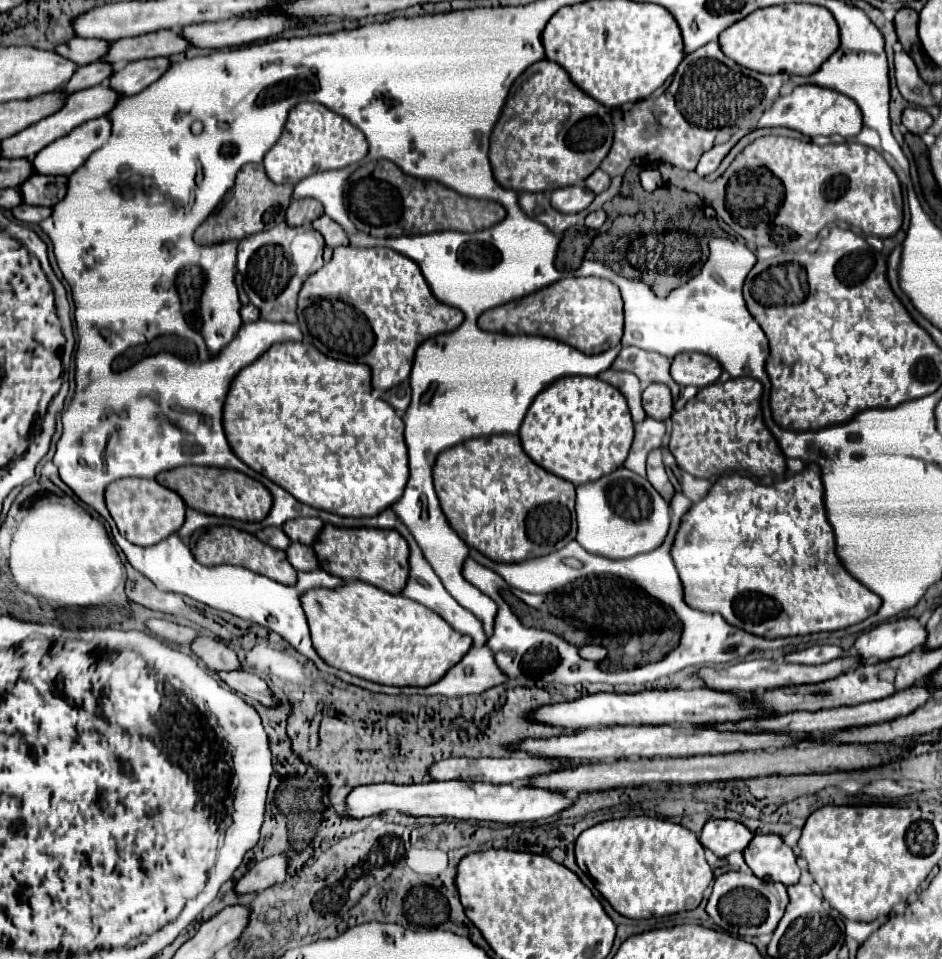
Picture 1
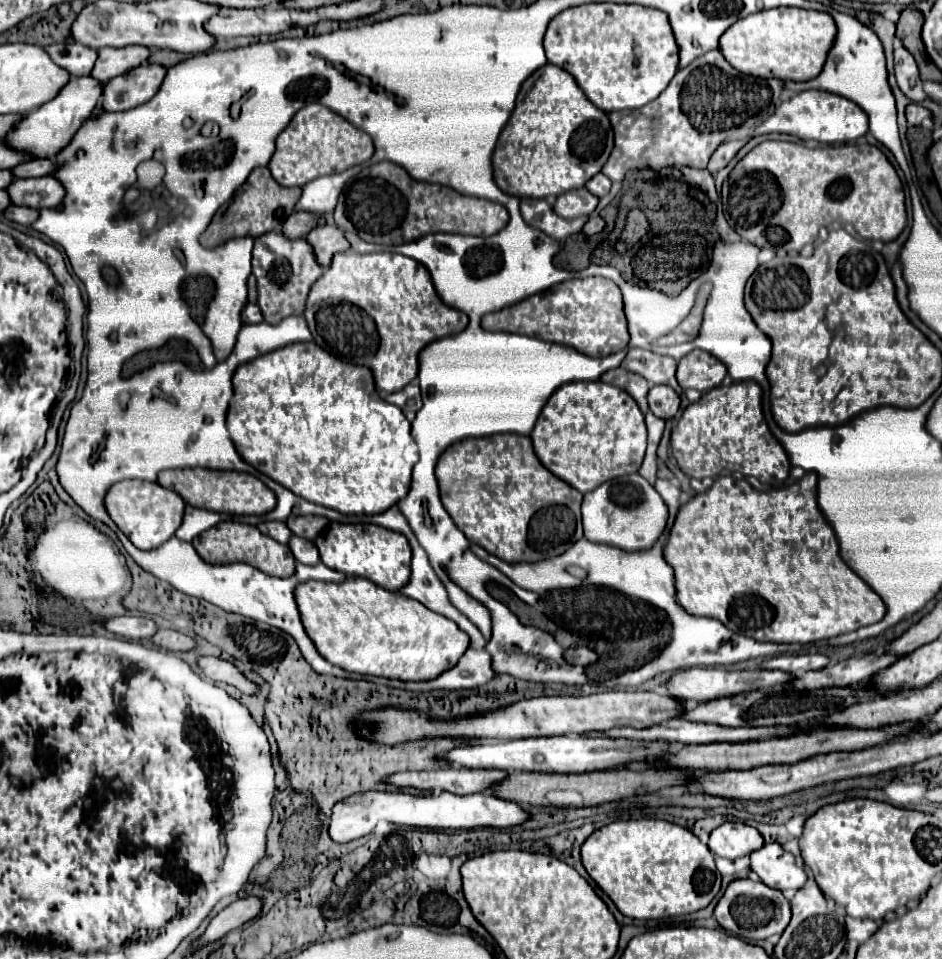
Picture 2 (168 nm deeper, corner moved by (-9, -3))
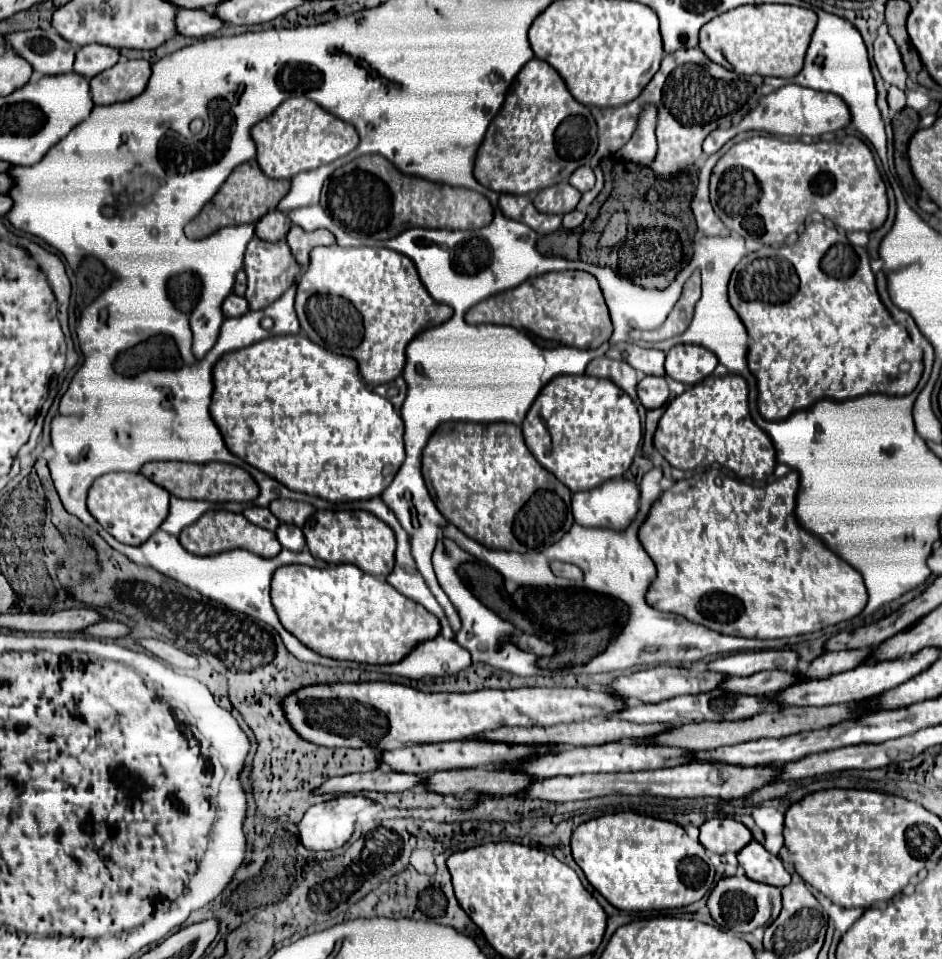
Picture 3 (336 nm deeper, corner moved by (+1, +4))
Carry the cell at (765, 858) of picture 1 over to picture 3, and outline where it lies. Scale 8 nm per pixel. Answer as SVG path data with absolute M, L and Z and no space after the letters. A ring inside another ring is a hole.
M751 841L749 845L745 845L739 855L739 865L743 867L745 875L753 881L759 883L767 883L773 887L785 887L791 881L789 871L783 867L781 859L777 855L771 855L761 843Z

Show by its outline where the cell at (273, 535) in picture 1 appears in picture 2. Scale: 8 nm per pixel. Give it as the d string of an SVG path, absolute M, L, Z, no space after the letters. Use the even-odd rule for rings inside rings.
M263 522L257 526L263 534L267 534L269 538L277 540L279 544L287 544L291 540L291 530L287 530L285 522Z

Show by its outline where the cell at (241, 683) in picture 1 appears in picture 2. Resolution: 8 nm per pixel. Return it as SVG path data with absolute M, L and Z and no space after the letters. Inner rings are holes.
M201 656L199 658L201 668L205 670L205 676L209 676L213 682L225 682L235 688L239 688L245 694L259 694L259 684L251 682L233 662L223 660L223 658L211 658L211 656Z

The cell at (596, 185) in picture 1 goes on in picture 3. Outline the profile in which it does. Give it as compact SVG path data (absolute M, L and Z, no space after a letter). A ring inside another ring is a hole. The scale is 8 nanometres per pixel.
M583 165L583 167L577 167L573 171L573 175L569 177L569 185L573 185L577 191L589 191L593 185L595 185L595 175L593 175L593 169L589 165Z

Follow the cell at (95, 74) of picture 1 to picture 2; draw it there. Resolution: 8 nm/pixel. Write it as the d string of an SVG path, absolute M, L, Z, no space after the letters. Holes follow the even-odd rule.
M93 76L71 78L71 82L61 90L59 96L55 96L51 102L43 104L33 114L25 116L23 122L21 122L21 126L15 128L11 132L11 136L7 136L5 140L11 142L11 146L15 146L19 150L31 152L33 158L43 158L43 156L57 154L67 142L71 142L71 138L75 136L75 132L79 130L79 126L85 120L89 120L91 110L97 106L101 92L103 92L103 86Z

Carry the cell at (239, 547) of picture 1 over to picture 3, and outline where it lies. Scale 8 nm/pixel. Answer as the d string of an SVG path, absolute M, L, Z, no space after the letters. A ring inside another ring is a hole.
M207 511L197 523L185 527L185 531L181 531L179 535L181 545L185 547L185 551L193 553L193 555L215 555L221 551L229 551L229 549L247 549L251 553L257 553L261 557L275 557L281 551L281 543L277 543L277 537L273 531L261 529L253 523L249 523L241 513L231 513L231 511Z

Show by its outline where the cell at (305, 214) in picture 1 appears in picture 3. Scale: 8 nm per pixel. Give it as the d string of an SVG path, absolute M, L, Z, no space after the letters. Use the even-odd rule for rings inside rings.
M273 211L263 219L259 219L259 223L255 225L255 235L261 237L263 241L275 243L287 235L289 227L291 227L291 221L287 219L287 215L281 211Z

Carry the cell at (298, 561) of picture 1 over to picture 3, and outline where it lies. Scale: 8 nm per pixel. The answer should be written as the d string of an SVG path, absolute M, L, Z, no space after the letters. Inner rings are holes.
M281 523L275 531L279 543L289 549L289 551L303 551L305 549L305 539L303 533L297 525L289 525L289 523Z

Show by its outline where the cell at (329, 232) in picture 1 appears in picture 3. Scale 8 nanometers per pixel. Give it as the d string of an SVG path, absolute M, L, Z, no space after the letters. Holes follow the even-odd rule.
M293 225L287 233L287 245L293 251L293 257L297 259L301 271L305 271L309 265L309 251L319 245L335 245L335 237L327 229L303 231L301 227Z

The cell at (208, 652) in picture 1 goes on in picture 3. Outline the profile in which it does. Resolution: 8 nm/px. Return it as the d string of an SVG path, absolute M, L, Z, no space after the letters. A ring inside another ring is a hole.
M99 621L99 623L93 623L85 629L81 629L79 633L83 635L89 635L89 637L101 637L101 639L113 639L113 637L121 637L125 633L129 633L127 625L123 623L117 623L117 621Z

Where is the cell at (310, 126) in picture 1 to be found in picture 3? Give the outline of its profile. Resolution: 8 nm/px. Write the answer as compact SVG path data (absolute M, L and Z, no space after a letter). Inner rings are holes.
M307 97L283 101L267 119L253 125L251 137L257 145L257 163L267 177L273 175L271 179L293 179L297 173L327 165L359 145L359 135L349 123L327 113Z

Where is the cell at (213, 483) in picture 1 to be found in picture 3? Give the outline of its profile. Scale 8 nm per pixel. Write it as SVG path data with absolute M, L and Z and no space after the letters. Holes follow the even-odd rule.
M151 461L141 467L141 475L145 475L149 481L157 483L159 487L167 489L171 495L181 497L181 499L205 499L213 503L223 503L223 501L253 501L259 495L259 487L253 481L253 477L229 463L177 463L177 461Z

